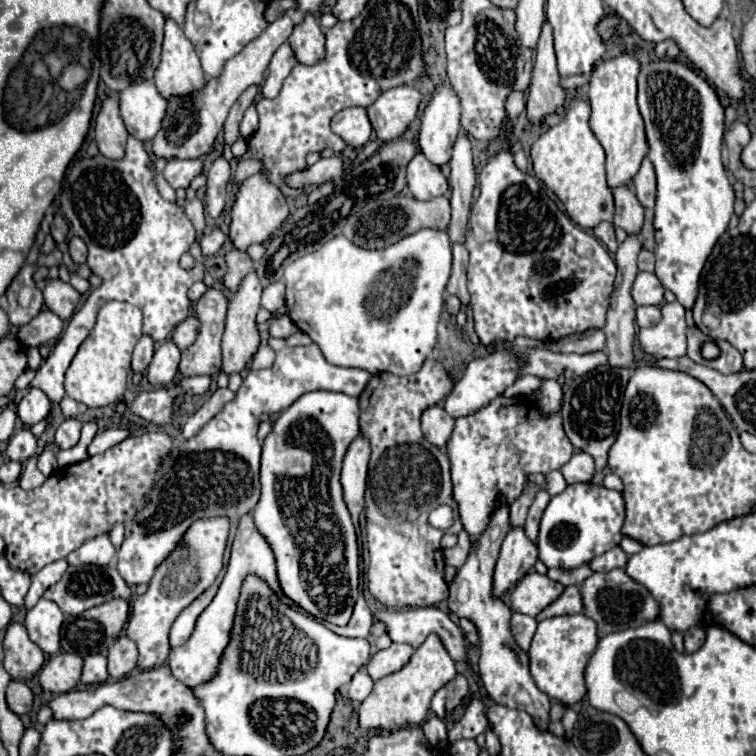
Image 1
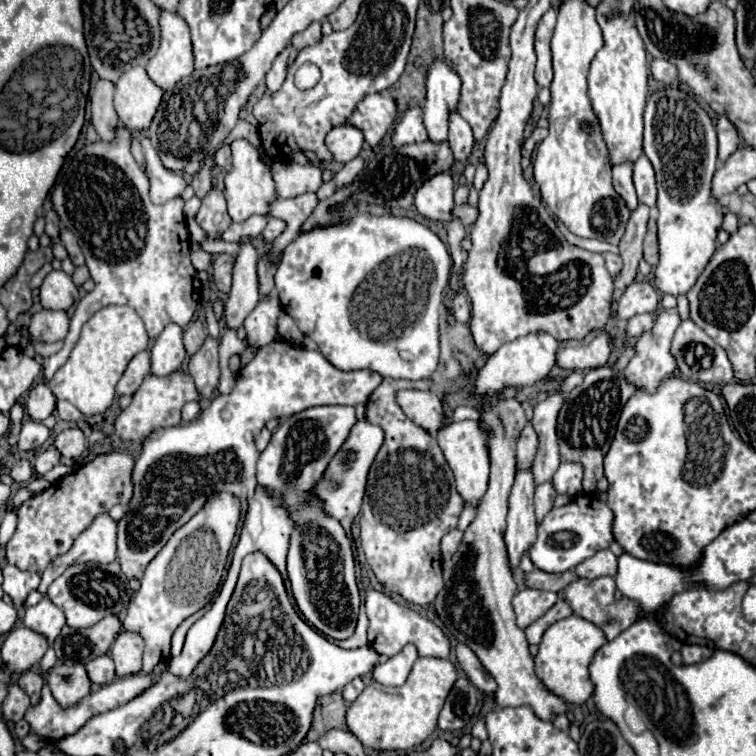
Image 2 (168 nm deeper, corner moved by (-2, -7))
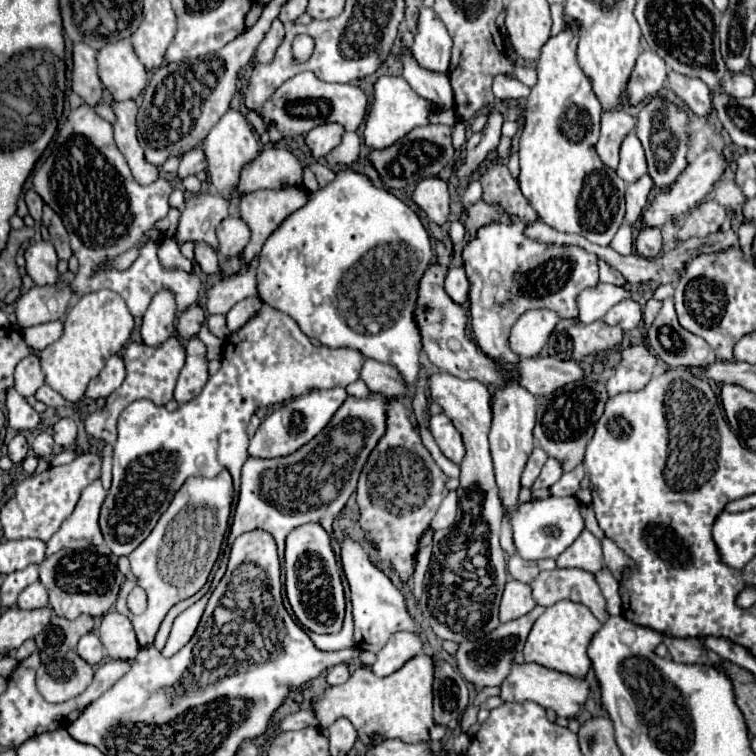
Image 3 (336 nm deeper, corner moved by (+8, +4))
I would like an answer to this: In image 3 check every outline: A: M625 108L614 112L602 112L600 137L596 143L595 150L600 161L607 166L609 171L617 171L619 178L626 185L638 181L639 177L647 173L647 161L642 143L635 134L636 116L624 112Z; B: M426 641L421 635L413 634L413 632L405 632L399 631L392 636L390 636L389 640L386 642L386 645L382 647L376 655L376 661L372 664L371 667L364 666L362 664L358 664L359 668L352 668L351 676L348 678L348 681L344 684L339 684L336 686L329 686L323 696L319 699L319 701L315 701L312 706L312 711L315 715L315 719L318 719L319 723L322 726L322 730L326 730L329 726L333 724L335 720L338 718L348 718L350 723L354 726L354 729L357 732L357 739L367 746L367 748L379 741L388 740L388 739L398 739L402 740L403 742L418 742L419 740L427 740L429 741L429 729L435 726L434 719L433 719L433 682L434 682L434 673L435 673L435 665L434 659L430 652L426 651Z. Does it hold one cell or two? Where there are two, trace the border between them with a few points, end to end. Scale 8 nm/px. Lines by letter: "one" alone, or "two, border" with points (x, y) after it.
A: two, border (634, 131), (621, 142), (617, 170)
B: two, border (424, 650), (410, 657), (400, 667), (385, 676), (376, 675), (370, 669), (371, 667)

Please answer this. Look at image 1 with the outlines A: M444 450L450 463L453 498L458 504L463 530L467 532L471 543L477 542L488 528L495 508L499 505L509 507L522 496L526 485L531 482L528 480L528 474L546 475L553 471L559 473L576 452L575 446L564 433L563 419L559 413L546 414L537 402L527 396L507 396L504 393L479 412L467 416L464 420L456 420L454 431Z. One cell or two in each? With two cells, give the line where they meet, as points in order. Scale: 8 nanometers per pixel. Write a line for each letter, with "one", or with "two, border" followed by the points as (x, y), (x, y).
A: one

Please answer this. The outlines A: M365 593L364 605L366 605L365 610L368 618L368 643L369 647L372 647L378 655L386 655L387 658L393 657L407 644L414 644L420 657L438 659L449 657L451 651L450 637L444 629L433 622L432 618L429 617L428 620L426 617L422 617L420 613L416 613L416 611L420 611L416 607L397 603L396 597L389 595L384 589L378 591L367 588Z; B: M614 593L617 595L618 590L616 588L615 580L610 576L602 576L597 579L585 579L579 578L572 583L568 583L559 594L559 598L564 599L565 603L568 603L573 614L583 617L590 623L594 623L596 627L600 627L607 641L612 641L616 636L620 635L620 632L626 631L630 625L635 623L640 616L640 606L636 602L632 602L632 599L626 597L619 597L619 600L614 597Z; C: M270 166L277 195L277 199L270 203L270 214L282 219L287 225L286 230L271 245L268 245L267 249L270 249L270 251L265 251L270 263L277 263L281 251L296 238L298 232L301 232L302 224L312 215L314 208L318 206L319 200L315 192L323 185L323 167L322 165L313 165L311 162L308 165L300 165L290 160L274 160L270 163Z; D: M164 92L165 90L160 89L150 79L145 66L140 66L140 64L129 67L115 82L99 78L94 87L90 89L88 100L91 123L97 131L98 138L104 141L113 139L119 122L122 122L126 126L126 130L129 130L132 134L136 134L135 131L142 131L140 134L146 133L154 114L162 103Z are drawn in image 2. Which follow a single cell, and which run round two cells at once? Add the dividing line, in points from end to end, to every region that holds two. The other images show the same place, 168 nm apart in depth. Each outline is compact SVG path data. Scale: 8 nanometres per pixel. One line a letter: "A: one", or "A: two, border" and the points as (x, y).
A: one
B: one
C: two, border (314, 192), (306, 191), (289, 198), (277, 198)
D: two, border (114, 82), (112, 101), (119, 121)

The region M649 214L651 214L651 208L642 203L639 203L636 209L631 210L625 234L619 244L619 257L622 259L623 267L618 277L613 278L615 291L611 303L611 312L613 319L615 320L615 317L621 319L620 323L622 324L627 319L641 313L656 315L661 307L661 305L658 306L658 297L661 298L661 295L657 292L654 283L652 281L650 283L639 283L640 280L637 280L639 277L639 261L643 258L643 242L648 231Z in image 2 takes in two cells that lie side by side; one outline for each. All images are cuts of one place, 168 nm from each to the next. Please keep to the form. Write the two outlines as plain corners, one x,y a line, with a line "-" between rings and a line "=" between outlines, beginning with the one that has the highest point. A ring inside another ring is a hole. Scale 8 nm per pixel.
642,203
631,210
625,234
619,244
619,257
622,259
623,267
618,277
613,278
615,291
611,303
612,314
616,311
617,300
620,299
624,288
637,281
639,277
639,261
643,258
643,242
648,231
649,214
651,208
=
640,280
632,282
631,285
624,288
624,292
617,300
617,308
613,314
613,319
621,319
620,323
624,323
627,319
631,319
634,315
641,313
650,313
656,315
658,309
658,297
654,283
639,283

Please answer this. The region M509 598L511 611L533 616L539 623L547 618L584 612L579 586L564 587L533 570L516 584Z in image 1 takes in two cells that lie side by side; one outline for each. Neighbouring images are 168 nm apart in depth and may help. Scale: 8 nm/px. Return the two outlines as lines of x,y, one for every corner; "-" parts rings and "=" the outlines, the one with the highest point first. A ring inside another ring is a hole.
531,570
511,590
511,611
538,616
544,608
560,598
564,589
564,585
550,579
548,575
=
568,586
565,587
564,593
552,602
550,606
544,608
535,619
540,623
541,620
547,620
556,616
581,614
584,612
584,604
580,593
579,586

